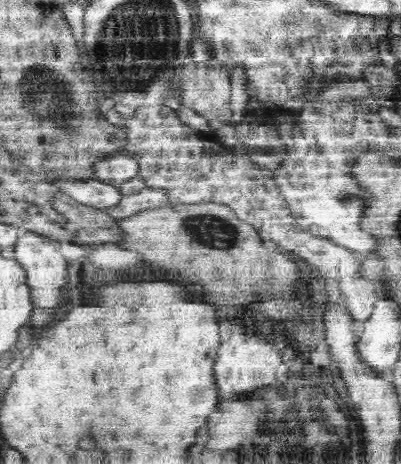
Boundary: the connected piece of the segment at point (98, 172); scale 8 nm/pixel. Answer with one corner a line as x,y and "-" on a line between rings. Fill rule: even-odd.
117,152
99,164
96,164
95,175
112,185
120,186
132,178
139,177
140,163
128,152

